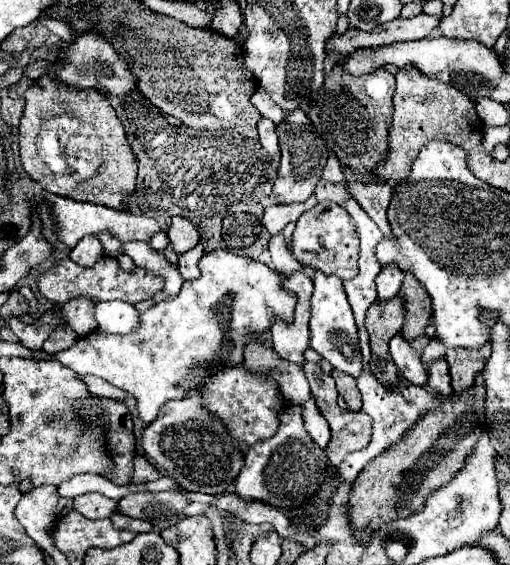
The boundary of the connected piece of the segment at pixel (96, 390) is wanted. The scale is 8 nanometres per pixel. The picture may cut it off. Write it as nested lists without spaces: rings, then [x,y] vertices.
[[[79,376],[79,378],[87,384],[89,392],[95,394],[95,396],[99,396],[99,398],[109,398],[109,400],[119,400],[119,402],[123,402],[125,396],[127,396],[121,388],[115,388],[113,384],[107,384],[105,380],[101,380],[101,378],[97,378],[97,376]]]

